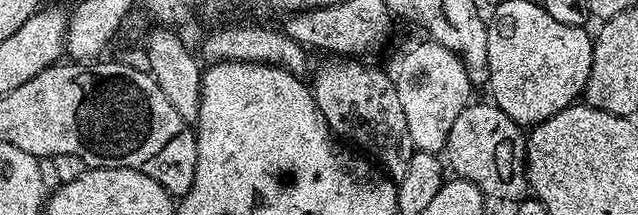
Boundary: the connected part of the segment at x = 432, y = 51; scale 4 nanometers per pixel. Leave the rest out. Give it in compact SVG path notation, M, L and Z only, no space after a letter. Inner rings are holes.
M431 41L423 42L401 57L394 78L413 148L434 155L443 152L454 120L473 98L474 84L468 79L464 62L453 51Z

